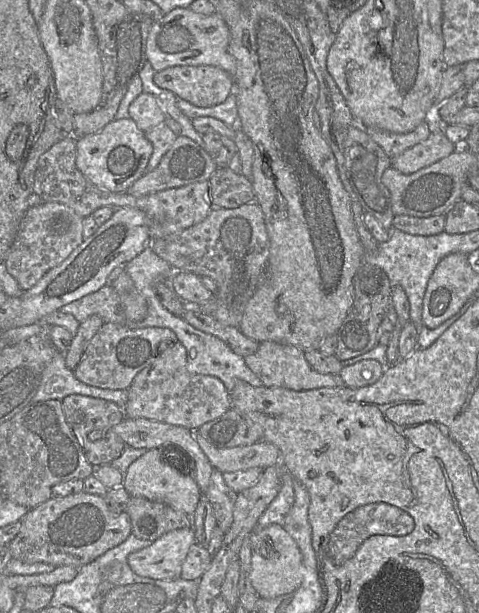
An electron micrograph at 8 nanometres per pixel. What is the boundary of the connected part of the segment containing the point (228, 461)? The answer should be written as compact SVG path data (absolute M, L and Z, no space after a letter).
M194 432L194 436L213 468L222 473L250 468L265 469L280 464L279 449L263 439L248 446L217 448L197 432Z

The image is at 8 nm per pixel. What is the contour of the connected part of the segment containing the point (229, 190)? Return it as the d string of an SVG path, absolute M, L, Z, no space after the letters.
M217 167L208 182L213 208L232 209L254 201L250 179L228 167Z

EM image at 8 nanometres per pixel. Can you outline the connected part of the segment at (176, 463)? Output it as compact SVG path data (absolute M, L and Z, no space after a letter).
M163 448L148 449L142 456L137 458L128 467L124 475L123 487L132 497L143 497L148 500L162 502L173 509L191 516L202 498L195 480L187 473L186 460L176 454L165 457L162 455Z

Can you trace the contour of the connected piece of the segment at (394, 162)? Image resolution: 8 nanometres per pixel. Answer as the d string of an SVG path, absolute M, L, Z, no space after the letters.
M443 131L433 132L426 140L392 158L390 166L402 174L412 174L449 156L455 149L456 145Z

